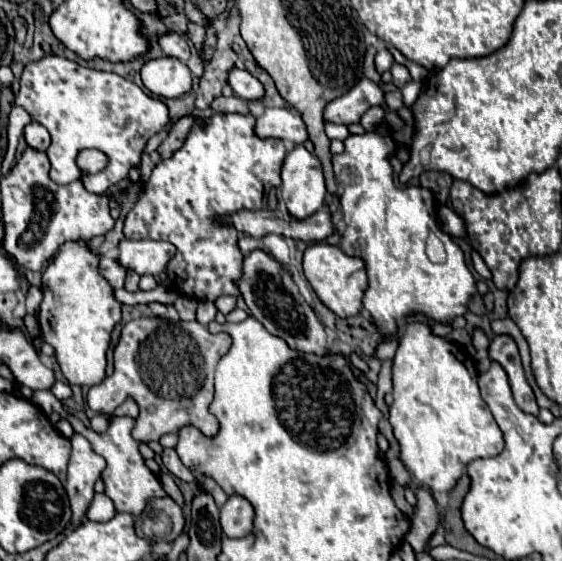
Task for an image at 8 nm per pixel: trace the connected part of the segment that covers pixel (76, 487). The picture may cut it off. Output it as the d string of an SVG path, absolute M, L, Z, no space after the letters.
M77 432L73 434L71 444L73 444L73 454L69 462L69 478L65 488L73 510L73 522L77 522L85 516L85 510L93 500L95 494L93 484L99 480L105 468L105 460L99 454L95 454L87 438L83 438Z

